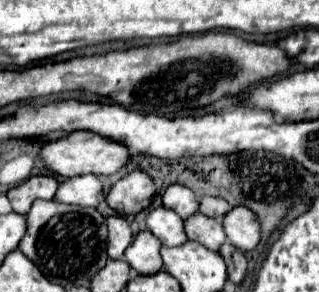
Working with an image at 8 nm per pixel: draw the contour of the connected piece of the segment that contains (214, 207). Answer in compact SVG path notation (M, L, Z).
M213 196L201 198L201 212L205 216L211 216L211 218L221 220L229 210L231 210L231 206L225 200L221 200L221 198L213 198Z

